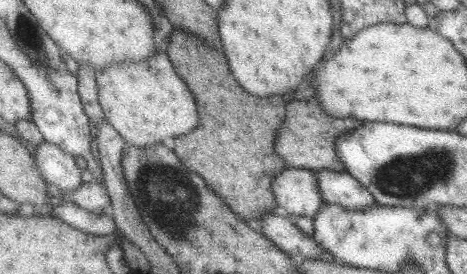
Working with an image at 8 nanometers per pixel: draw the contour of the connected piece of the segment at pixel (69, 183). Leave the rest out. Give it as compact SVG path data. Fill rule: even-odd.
M48 140L33 149L47 183L64 192L78 190L83 185L82 169L70 152Z

